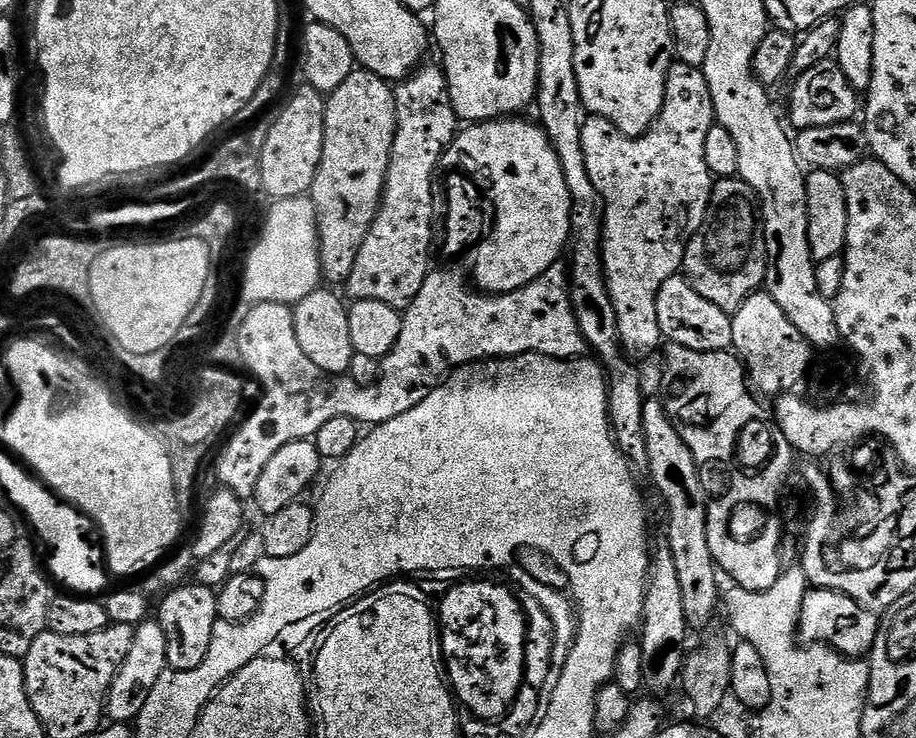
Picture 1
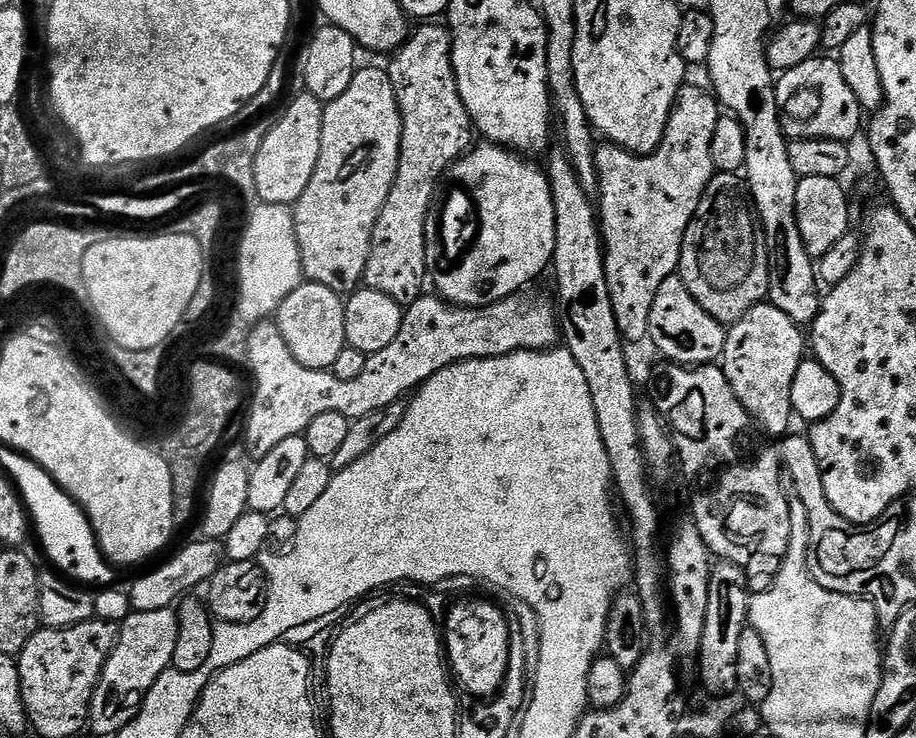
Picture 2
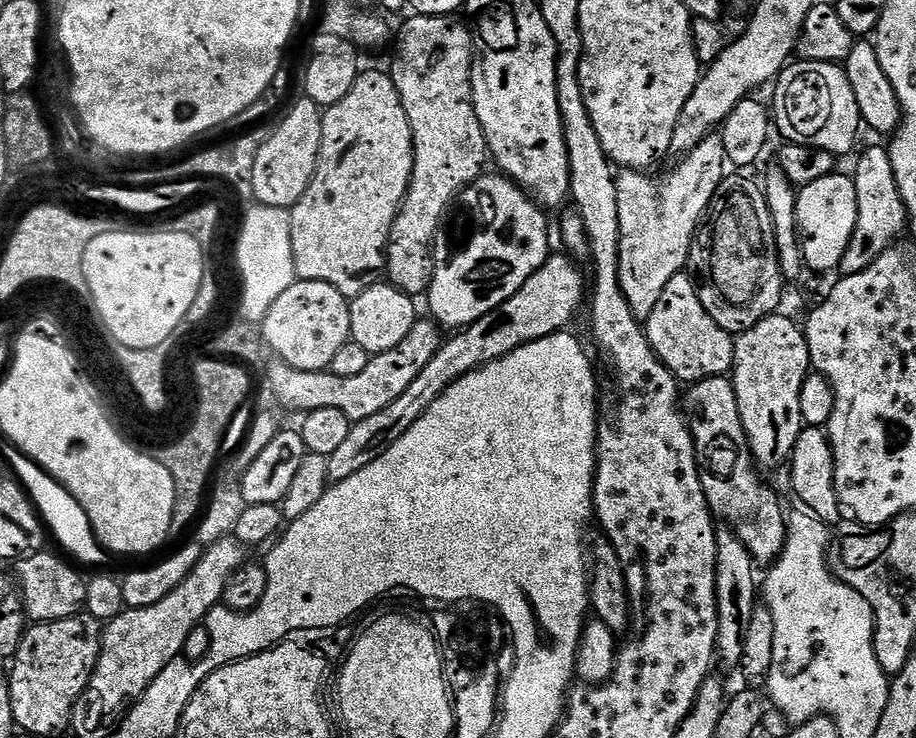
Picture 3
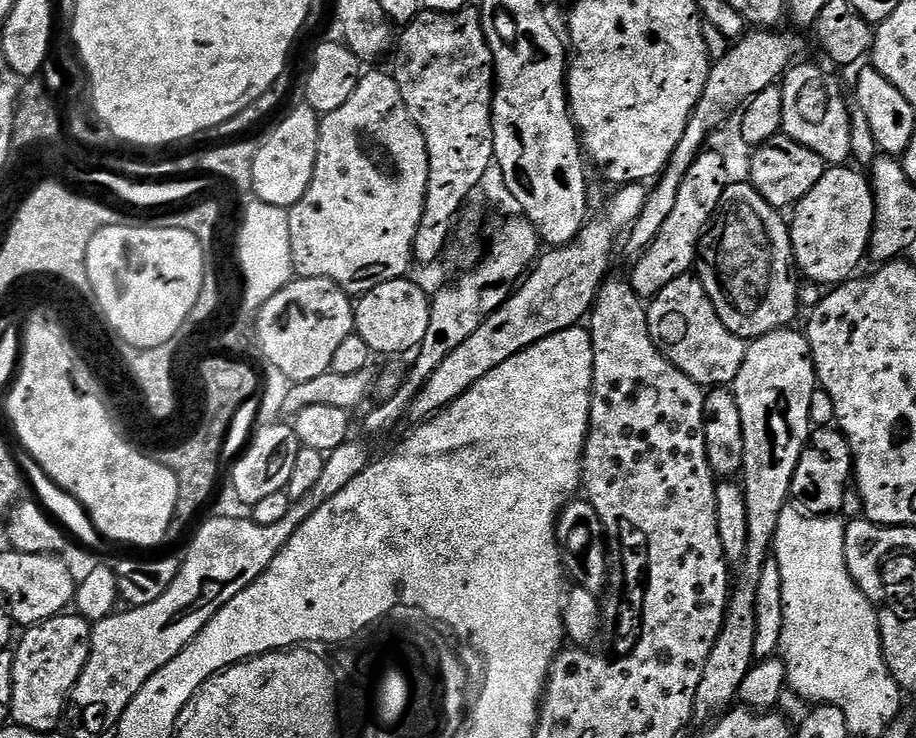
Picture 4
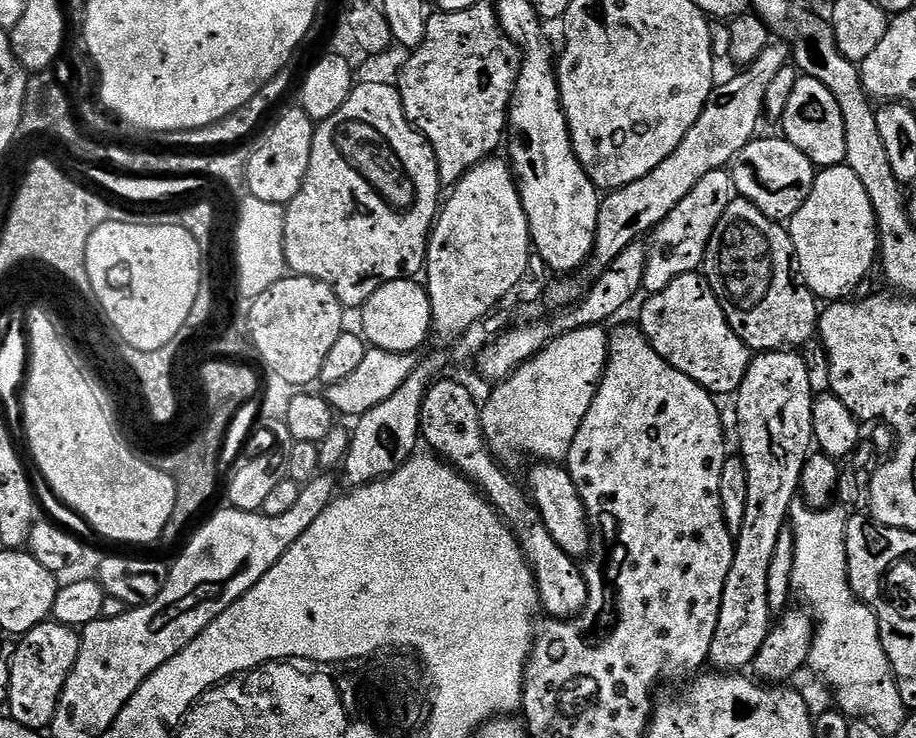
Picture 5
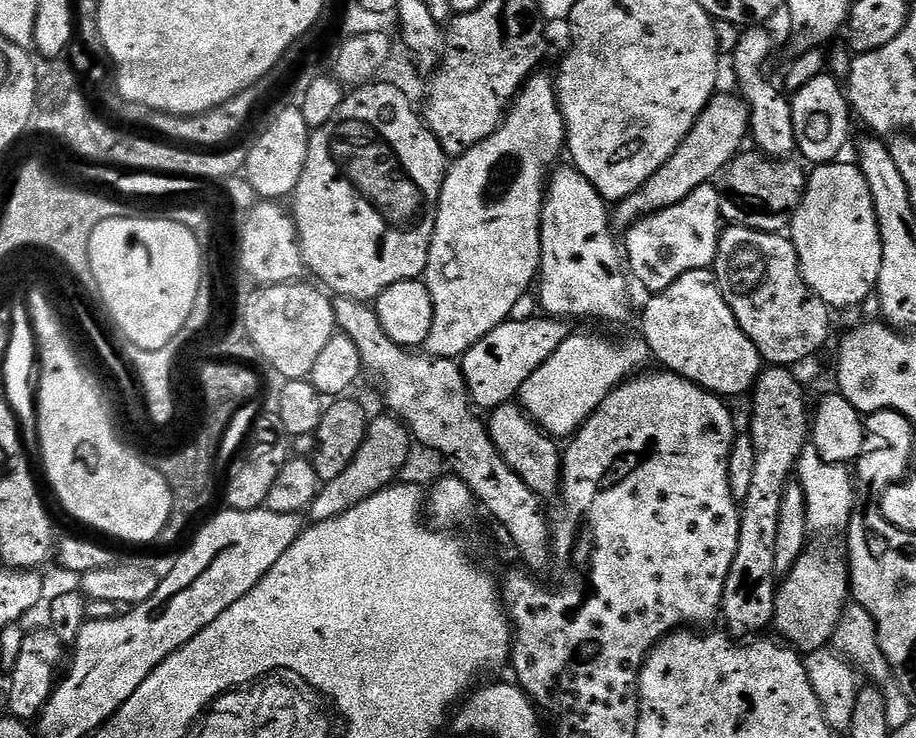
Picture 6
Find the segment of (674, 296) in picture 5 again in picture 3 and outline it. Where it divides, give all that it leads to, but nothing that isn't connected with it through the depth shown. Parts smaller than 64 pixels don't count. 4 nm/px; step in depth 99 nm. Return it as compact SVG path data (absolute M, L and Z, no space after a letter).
M687 271L680 272L666 282L666 290L662 290L658 306L654 306L646 321L646 331L656 357L671 370L677 381L695 382L715 376L727 377L732 371L736 349L733 333L722 330L722 326L718 326L718 322L706 314L700 289Z

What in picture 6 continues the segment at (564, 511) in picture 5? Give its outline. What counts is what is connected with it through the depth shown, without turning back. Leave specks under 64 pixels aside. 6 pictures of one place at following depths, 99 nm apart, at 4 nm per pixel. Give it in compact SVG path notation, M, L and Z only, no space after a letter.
M519 403L503 404L491 409L486 425L494 446L501 452L507 466L522 478L523 482L539 498L556 496L562 479L562 448L543 428L532 421Z

